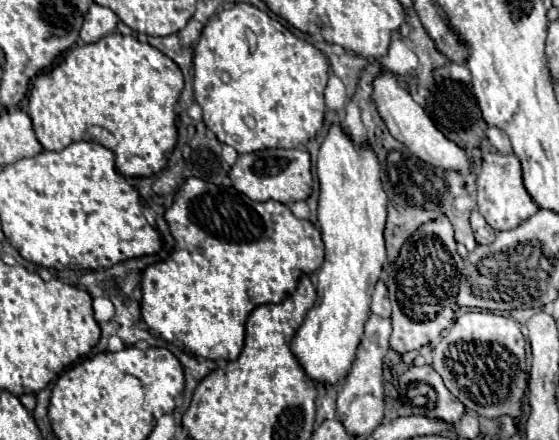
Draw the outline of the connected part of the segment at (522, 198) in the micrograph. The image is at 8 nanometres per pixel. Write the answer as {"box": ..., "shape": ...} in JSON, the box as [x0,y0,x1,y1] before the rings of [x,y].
{"box":[476,154,538,230],"shape":[[[486,154],[476,178],[478,188],[478,210],[494,230],[510,230],[528,220],[538,212],[536,204],[528,196],[522,184],[520,160],[516,154]]]}

